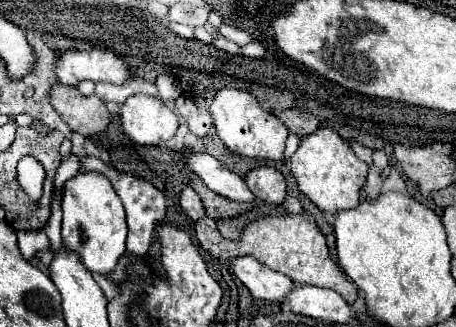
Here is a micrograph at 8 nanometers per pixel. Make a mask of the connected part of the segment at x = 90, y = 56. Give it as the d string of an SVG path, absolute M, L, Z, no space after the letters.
M92 49L88 53L58 51L54 61L54 75L56 81L64 85L78 85L84 79L90 79L94 83L124 85L134 77L134 71L112 51Z

